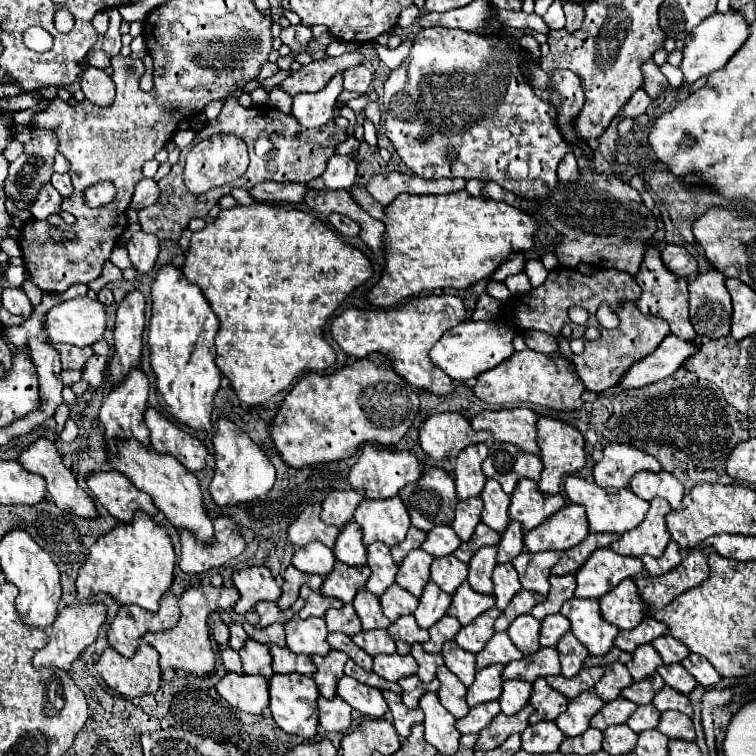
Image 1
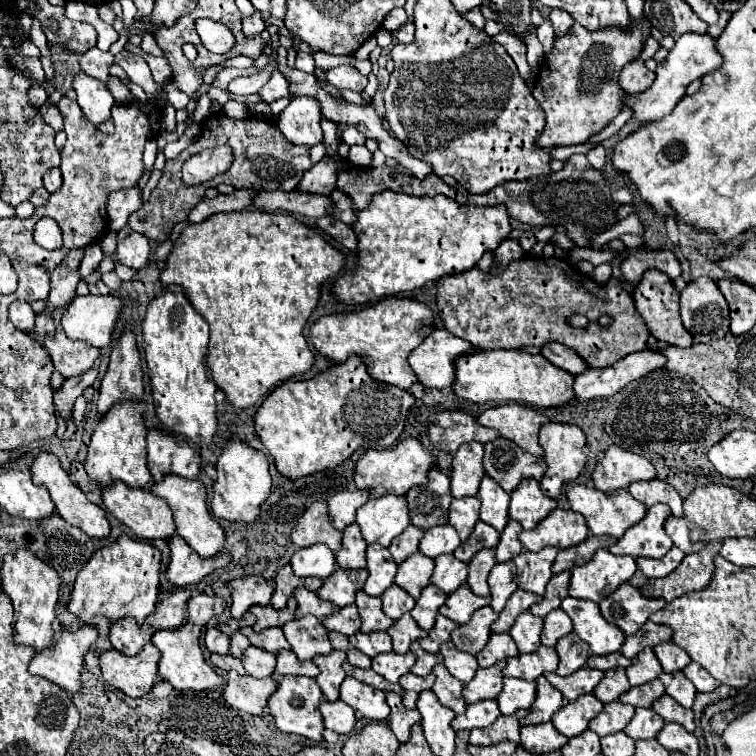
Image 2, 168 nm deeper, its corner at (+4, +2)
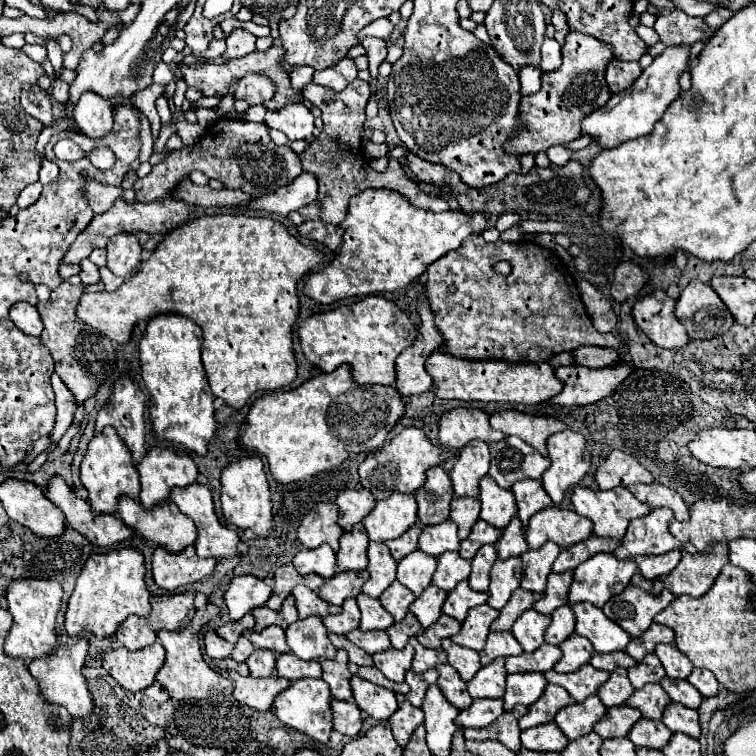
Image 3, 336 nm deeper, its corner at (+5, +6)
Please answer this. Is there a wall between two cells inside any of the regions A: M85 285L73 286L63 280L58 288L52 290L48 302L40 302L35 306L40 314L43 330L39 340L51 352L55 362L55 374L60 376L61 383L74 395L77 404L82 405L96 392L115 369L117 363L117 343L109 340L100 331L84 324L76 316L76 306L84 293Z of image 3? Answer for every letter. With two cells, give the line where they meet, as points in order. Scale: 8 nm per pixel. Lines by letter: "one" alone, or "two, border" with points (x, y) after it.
A: one

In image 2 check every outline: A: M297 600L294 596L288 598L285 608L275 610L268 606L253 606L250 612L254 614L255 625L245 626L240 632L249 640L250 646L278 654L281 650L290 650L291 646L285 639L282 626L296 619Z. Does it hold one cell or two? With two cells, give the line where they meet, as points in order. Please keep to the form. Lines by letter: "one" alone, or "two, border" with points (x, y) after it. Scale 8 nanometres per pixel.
A: two, border (281, 627), (272, 626), (261, 631), (255, 631), (251, 628)

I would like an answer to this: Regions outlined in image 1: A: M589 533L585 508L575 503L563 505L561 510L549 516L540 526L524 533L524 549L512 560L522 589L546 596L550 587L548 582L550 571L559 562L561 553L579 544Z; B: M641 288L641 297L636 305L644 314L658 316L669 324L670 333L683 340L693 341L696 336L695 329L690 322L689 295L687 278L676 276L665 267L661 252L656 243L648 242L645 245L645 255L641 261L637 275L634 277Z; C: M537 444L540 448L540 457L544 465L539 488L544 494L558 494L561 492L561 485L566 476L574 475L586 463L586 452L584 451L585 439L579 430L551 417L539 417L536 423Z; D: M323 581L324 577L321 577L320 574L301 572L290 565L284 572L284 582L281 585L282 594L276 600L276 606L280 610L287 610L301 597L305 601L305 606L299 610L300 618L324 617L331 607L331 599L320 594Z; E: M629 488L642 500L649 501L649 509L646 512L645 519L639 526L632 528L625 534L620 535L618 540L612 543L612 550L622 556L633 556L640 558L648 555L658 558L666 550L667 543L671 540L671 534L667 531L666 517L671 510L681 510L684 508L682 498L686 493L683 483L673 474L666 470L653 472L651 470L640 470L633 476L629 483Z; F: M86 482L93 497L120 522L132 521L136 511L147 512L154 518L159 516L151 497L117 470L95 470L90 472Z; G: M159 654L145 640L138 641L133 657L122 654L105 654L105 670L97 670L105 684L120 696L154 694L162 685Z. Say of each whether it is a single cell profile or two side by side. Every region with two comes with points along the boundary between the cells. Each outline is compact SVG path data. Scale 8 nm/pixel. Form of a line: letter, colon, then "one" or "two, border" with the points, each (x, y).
A: two, border (524, 549), (526, 548), (534, 552), (552, 549), (560, 553)
B: one
C: one
D: two, border (319, 591), (303, 585), (299, 589), (300, 596)
E: two, border (649, 501), (656, 496), (662, 497), (672, 509)
F: one
G: one

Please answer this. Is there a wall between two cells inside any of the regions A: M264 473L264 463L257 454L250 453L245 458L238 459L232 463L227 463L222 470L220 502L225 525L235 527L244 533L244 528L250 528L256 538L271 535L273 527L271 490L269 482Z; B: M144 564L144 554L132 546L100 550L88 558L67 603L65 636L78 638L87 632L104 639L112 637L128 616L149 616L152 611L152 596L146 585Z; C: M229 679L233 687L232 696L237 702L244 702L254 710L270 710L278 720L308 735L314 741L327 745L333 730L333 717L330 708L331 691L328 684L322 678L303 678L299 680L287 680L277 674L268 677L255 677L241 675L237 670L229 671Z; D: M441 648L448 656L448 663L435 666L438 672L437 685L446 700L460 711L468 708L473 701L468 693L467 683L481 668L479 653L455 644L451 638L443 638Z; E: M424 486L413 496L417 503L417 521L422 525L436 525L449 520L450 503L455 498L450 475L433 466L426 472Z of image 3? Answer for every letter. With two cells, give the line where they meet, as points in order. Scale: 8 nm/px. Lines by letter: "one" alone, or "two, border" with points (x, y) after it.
A: one
B: one
C: two, border (290, 681), (273, 700), (273, 708)
D: two, border (446, 663), (457, 673), (467, 682)
E: one

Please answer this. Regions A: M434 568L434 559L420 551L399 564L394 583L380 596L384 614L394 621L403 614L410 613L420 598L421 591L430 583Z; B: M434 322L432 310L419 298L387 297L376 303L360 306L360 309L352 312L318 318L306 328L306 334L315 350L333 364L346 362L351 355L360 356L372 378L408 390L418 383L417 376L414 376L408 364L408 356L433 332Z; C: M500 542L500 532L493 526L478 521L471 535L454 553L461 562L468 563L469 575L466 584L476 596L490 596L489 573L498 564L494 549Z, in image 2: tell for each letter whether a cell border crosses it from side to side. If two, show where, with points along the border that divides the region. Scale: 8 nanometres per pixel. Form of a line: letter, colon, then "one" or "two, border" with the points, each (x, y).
A: two, border (393, 583), (402, 587), (415, 601)
B: one
C: two, border (493, 549), (487, 547), (481, 549), (468, 563)

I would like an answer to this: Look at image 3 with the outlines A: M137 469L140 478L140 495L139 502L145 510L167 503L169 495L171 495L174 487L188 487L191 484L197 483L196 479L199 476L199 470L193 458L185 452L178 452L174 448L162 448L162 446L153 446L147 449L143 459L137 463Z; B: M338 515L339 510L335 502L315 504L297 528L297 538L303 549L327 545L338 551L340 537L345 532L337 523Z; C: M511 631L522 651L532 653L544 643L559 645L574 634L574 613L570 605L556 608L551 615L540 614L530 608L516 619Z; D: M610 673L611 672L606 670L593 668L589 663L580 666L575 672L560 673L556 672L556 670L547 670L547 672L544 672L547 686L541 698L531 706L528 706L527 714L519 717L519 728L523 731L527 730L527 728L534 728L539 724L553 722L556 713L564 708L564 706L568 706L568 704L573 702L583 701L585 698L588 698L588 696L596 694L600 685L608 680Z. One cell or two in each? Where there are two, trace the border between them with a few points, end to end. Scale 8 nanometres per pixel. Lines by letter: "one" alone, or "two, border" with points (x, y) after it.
A: one
B: one
C: two, border (551, 615), (550, 621), (543, 633), (543, 640), (545, 642)
D: two, border (547, 683), (563, 687), (573, 701)

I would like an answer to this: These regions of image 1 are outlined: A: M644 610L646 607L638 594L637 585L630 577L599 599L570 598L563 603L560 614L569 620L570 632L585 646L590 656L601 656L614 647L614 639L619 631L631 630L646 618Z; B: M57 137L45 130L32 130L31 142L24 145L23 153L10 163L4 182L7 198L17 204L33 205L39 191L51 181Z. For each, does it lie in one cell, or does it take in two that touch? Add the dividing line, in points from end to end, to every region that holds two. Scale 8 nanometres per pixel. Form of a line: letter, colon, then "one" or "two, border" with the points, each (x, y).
A: two, border (598, 599), (600, 614), (620, 630)
B: one

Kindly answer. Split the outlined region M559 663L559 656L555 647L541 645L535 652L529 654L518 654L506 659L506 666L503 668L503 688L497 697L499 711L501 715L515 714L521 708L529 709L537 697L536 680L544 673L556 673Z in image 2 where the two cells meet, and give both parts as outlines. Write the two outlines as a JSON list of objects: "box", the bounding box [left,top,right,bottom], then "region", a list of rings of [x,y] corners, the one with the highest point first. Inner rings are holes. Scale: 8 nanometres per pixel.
[{"box":[503,645,559,681],"region":[[[541,645],[535,652],[506,659],[503,677],[536,681],[544,673],[556,673],[559,656],[555,647]]]},{"box":[497,677,537,715],"region":[[[504,677],[503,682],[502,692],[497,697],[501,715],[512,715],[521,708],[531,708],[537,697],[536,681]]]}]

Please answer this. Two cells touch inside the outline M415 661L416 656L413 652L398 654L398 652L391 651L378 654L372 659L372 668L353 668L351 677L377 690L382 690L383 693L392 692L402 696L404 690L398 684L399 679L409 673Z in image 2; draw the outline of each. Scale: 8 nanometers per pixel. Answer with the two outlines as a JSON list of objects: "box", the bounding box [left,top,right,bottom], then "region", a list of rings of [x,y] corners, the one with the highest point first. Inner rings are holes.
[{"box":[372,651,416,683],"region":[[[391,651],[375,656],[372,659],[372,670],[388,682],[399,683],[401,676],[409,673],[415,661],[416,656],[413,652],[398,654],[398,652]]]},{"box":[351,668,404,696],"region":[[[353,668],[353,674],[351,677],[356,678],[359,682],[364,682],[377,690],[382,690],[383,693],[396,693],[399,696],[404,694],[403,688],[398,683],[391,683],[385,680],[382,676],[377,674],[372,668],[362,669],[362,668]]]}]

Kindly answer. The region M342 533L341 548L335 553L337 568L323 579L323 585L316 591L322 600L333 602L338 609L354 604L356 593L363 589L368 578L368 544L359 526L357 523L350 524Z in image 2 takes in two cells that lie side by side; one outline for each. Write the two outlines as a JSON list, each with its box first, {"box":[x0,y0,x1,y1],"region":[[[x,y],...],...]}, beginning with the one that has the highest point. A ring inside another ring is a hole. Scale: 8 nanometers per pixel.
[{"box":[335,523,367,570],"region":[[[357,523],[342,530],[342,545],[335,553],[337,567],[343,570],[366,569],[367,541],[363,538]]]},{"box":[316,567,367,609],"region":[[[337,567],[333,574],[323,579],[323,585],[316,594],[322,600],[333,602],[338,609],[344,608],[354,604],[356,593],[363,589],[367,578],[367,569],[343,570]]]}]

